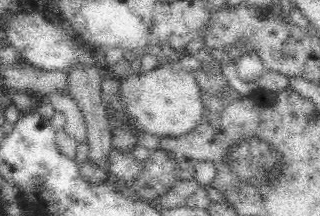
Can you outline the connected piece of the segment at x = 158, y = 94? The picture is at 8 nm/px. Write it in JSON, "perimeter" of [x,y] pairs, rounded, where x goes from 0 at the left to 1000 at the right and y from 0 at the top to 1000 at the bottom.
{"perimeter":[[[531,278],[466,333],[416,329],[369,356],[369,440],[419,588],[494,634],[575,625],[600,606],[634,542],[638,486],[600,333],[575,324],[556,278]]]}

